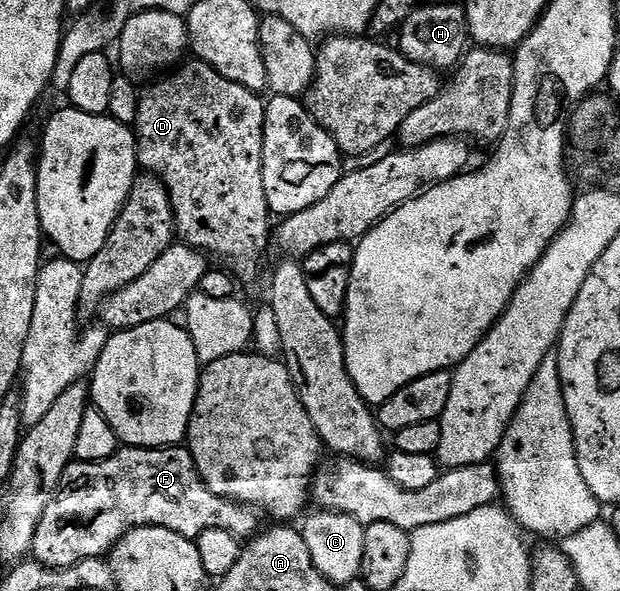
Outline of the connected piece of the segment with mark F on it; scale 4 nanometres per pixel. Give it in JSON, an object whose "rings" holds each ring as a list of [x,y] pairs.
{"rings":[[[120,446],[105,461],[81,463],[72,461],[65,469],[58,492],[49,501],[49,509],[41,513],[37,533],[33,537],[31,555],[42,567],[72,567],[86,559],[103,559],[135,527],[160,527],[176,531],[181,537],[196,540],[205,529],[225,529],[240,541],[250,541],[260,534],[260,512],[247,503],[235,503],[217,497],[201,477],[186,446],[128,447]]]}

